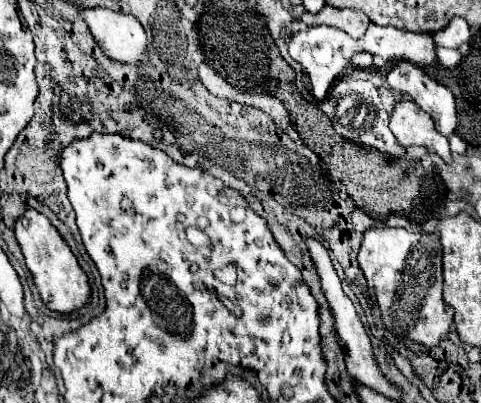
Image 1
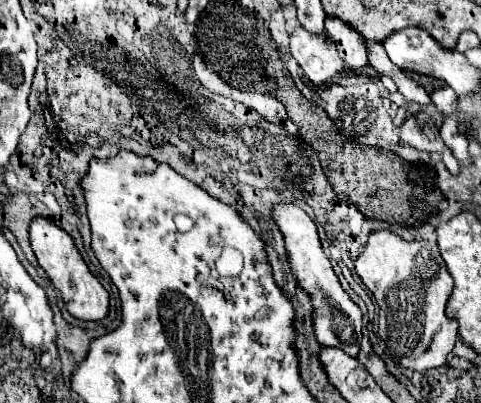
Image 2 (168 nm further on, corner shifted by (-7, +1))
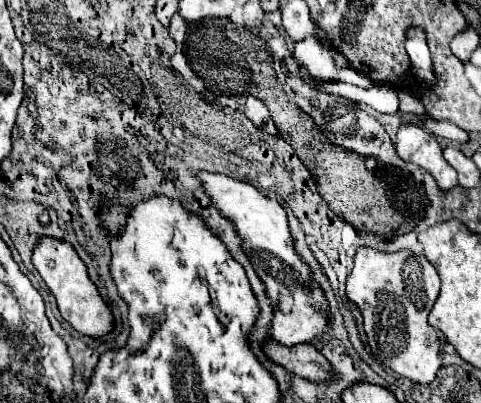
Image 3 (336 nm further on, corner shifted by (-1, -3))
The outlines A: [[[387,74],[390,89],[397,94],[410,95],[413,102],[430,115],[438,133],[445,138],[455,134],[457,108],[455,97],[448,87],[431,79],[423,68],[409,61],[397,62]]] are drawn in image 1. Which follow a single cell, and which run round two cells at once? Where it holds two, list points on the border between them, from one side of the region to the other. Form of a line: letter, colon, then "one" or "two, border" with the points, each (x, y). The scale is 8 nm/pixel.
A: one

